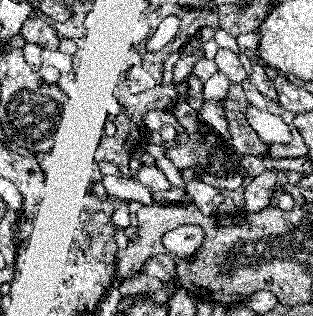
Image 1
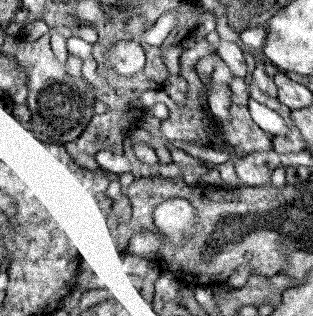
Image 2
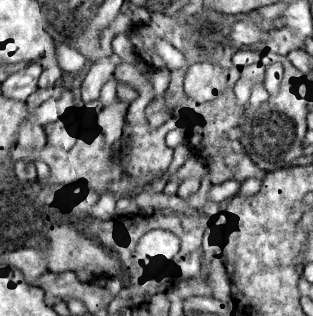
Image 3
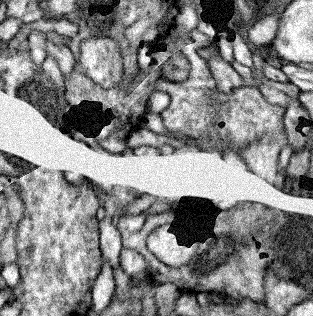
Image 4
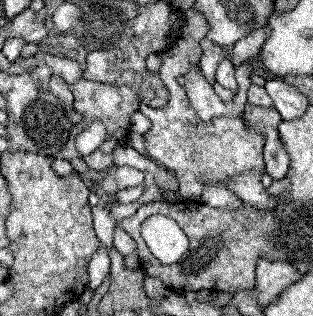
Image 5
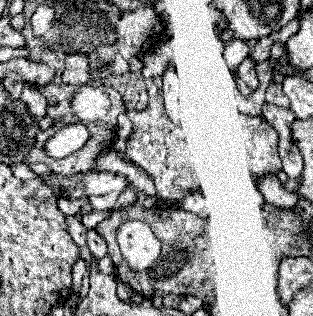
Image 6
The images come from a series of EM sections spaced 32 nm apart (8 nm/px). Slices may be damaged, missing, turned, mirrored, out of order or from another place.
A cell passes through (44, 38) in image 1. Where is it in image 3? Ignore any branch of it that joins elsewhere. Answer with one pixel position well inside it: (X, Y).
(281, 42)

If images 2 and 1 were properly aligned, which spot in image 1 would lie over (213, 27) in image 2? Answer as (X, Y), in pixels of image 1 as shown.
(210, 33)

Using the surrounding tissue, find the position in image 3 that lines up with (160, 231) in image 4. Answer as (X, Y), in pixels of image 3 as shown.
(165, 236)

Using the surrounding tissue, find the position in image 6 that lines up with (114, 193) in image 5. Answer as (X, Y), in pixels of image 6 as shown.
(87, 198)

